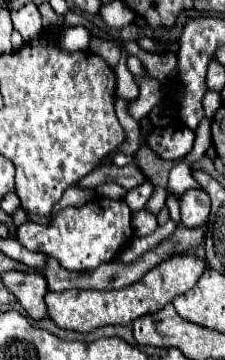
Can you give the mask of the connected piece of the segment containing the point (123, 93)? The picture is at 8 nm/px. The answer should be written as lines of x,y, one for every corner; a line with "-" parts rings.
125,51
121,55
117,67
115,67
115,75
117,75
117,97
123,97
127,101
135,101
137,95
139,95
139,87
137,87
133,75
127,69
127,57
129,57
129,53

